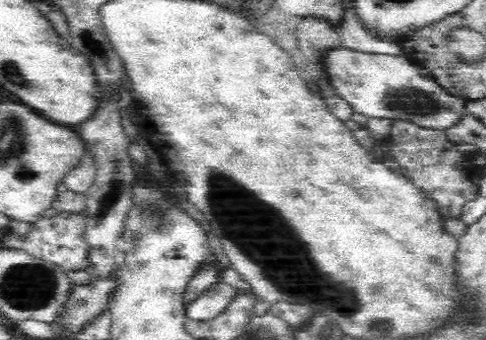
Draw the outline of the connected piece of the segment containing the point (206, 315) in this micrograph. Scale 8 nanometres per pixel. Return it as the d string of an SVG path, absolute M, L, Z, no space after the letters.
M218 280L201 295L201 298L191 304L191 307L185 311L186 316L194 321L211 321L212 318L229 309L237 296L239 296L239 290L236 287Z

